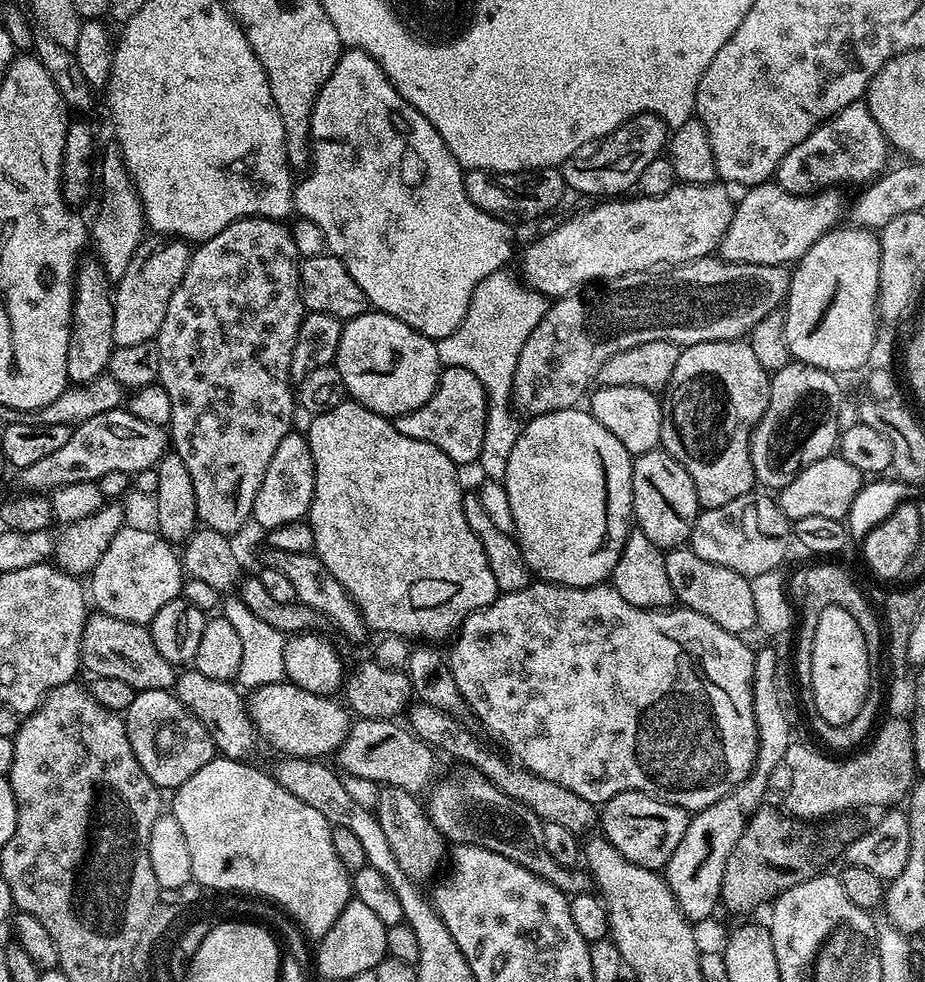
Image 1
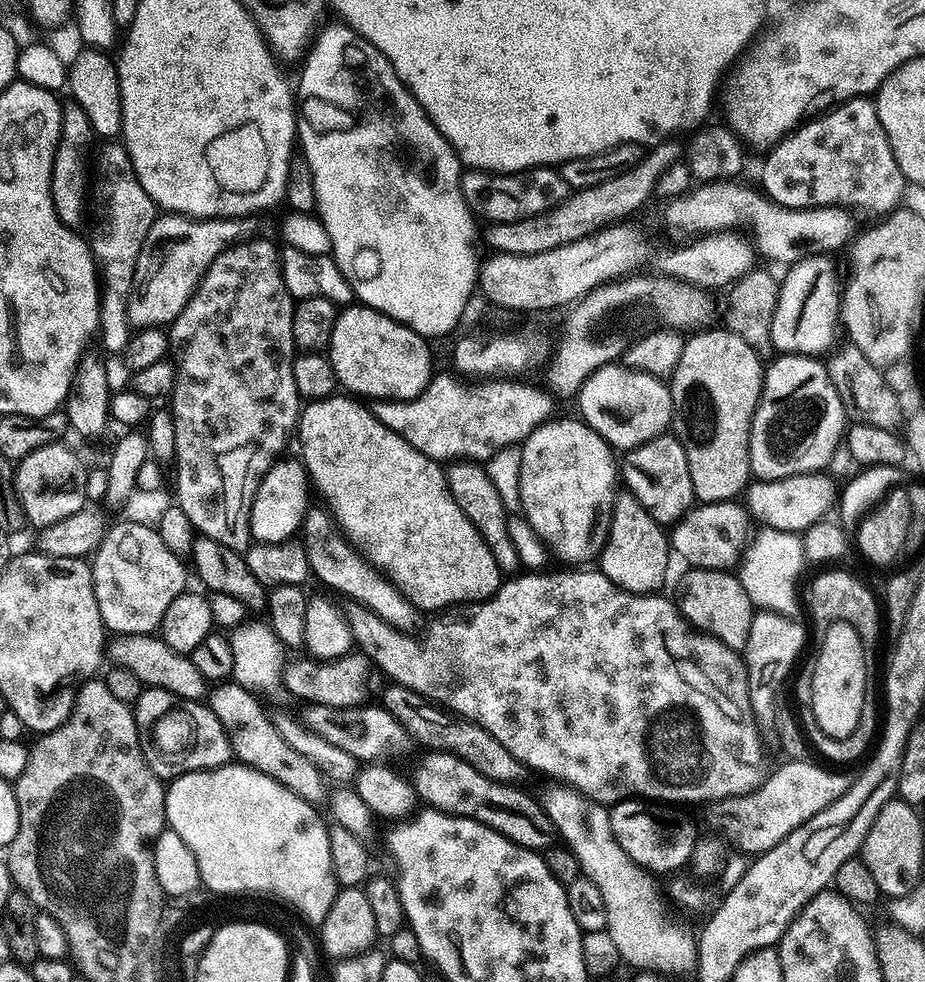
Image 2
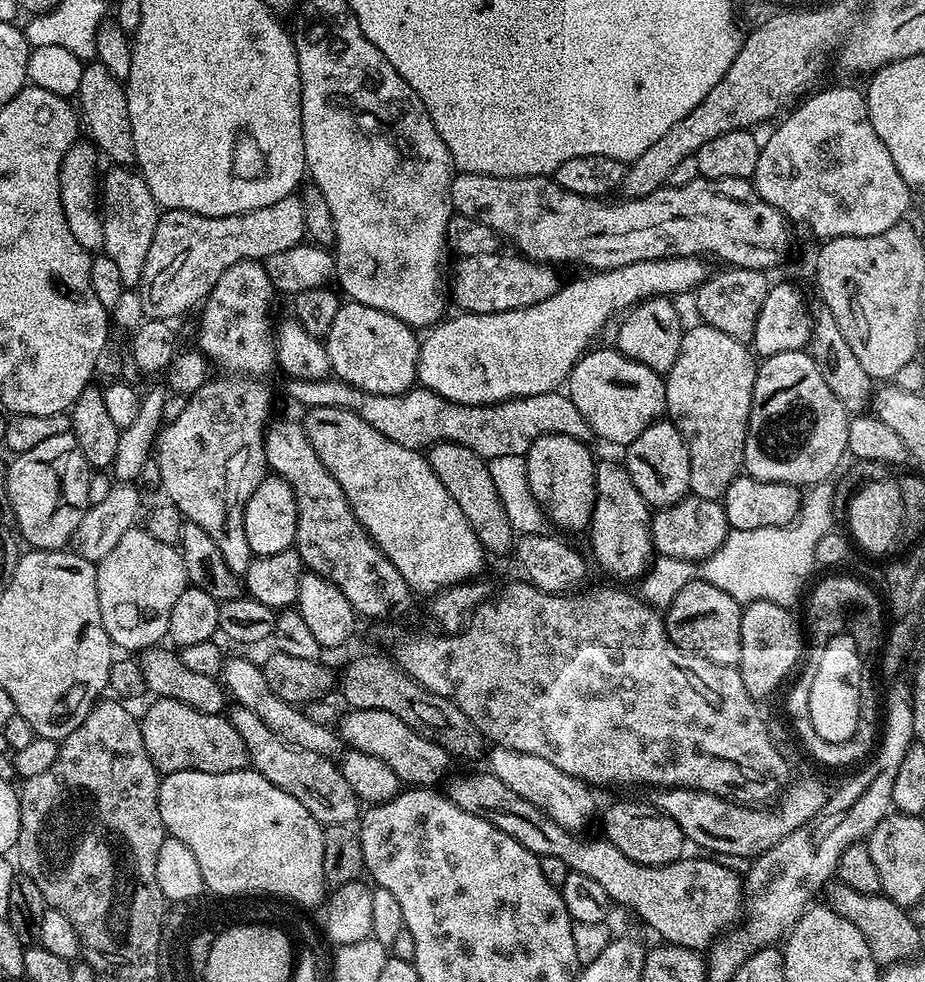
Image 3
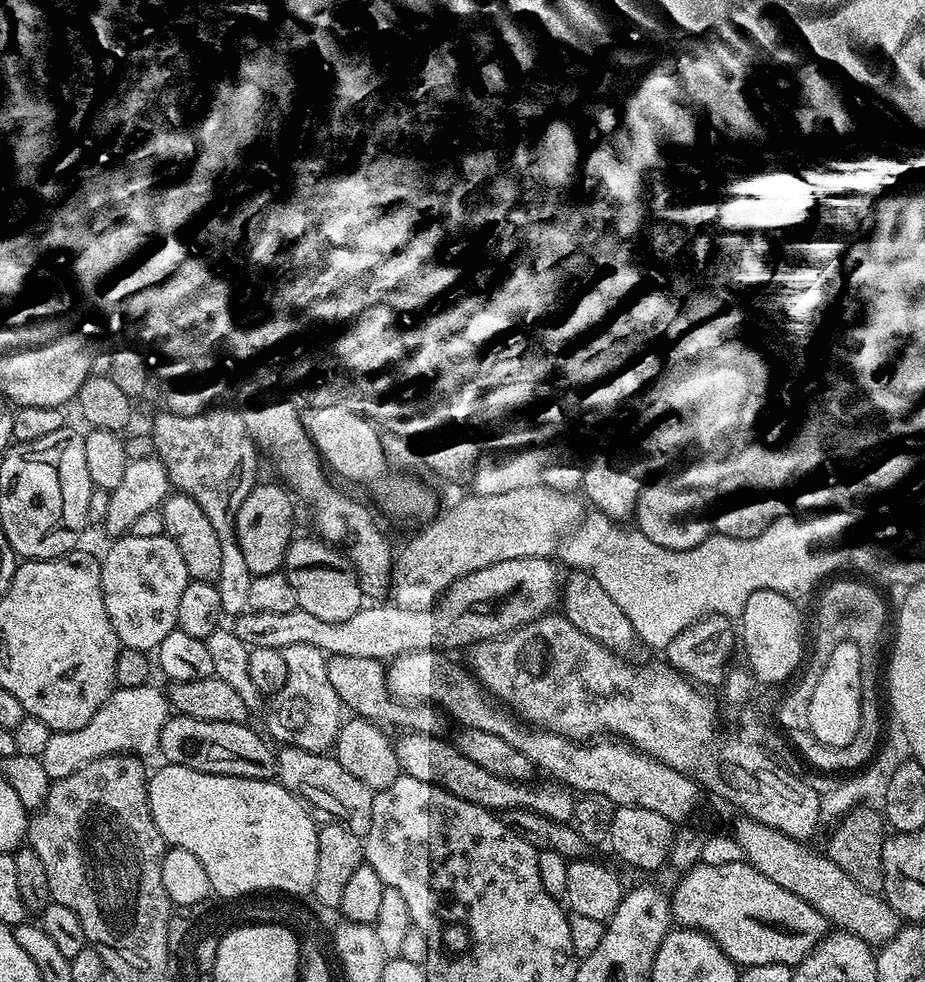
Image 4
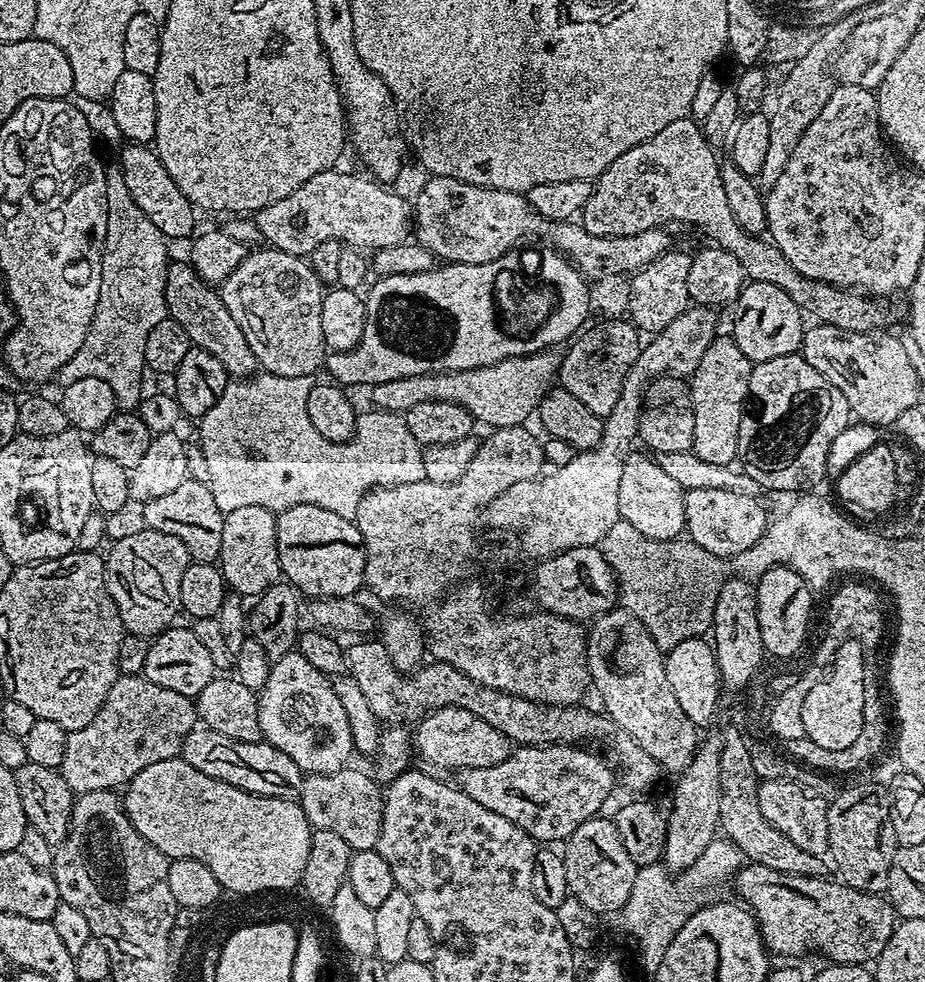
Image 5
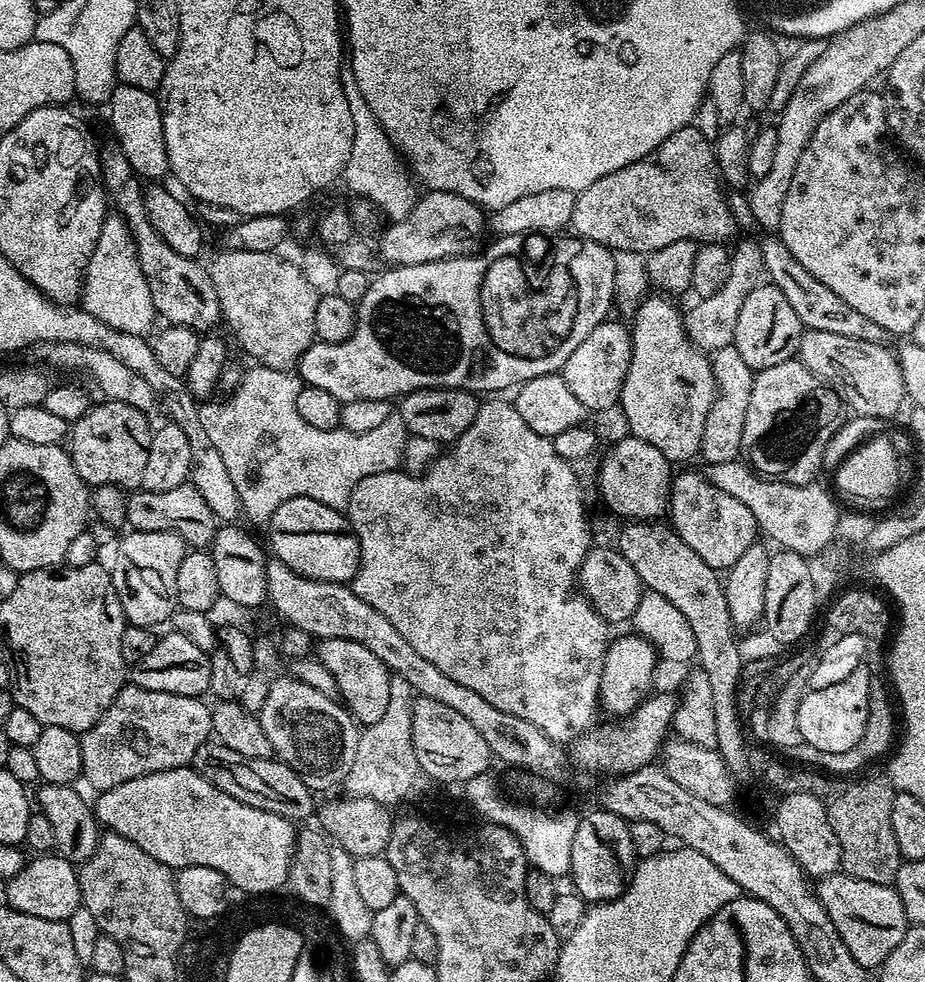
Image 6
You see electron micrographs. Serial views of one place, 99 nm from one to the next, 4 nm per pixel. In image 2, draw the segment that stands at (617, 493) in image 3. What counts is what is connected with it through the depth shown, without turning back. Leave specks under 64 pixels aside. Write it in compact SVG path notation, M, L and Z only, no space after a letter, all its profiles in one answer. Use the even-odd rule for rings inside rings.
M624 490L612 501L612 515L606 524L604 548L598 557L598 570L610 578L623 592L656 594L668 576L670 536L650 513Z

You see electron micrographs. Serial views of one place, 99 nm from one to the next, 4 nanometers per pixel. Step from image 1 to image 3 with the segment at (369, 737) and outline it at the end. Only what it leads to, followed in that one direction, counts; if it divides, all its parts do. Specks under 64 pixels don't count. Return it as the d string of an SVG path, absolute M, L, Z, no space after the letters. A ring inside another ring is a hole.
M481 770L477 776L454 776L447 781L449 784L446 789L446 795L454 802L454 806L490 822L495 828L502 830L502 834L510 834L510 838L514 838L514 842L526 846L526 850L530 850L535 856L562 858L562 862L566 862L569 872L586 874L586 878L594 878L594 882L598 882L598 886L602 886L602 890L606 890L608 899L613 905L626 904L633 908L661 936L661 941L676 944L680 948L707 950L721 939L724 931L727 933L741 919L746 899L745 885L740 876L736 877L735 870L727 868L724 865L727 863L721 862L719 859L688 860L689 858L681 858L669 864L639 864L626 858L626 854L622 854L622 850L618 850L618 846L614 846L607 838L583 840L585 838L583 835L558 826L558 822L554 822L554 818L542 814L542 810L538 810L538 806L534 806L534 802L526 802L526 798L514 794L514 790L509 790L503 782L498 782L498 778L494 778L492 773L487 770Z

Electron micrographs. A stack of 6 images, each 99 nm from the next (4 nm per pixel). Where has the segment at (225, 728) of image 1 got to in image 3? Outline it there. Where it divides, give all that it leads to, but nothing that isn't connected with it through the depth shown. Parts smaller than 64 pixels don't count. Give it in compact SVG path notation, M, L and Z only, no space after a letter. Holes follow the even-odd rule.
M233 707L230 719L234 730L242 734L242 742L246 742L248 763L262 778L266 778L274 786L278 786L286 794L298 798L306 810L321 826L329 824L351 825L361 815L362 804L357 800L354 790L350 790L350 782L346 782L343 771L329 757L314 754L314 750L302 750L287 744L254 710Z

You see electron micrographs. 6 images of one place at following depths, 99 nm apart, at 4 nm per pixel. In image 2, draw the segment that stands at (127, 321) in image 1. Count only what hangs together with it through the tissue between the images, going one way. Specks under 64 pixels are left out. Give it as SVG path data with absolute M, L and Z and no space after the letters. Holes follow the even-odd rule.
M175 214L161 215L146 234L144 247L148 250L164 248L164 253L156 257L143 254L137 260L135 279L140 282L144 280L144 285L139 285L138 291L131 297L128 304L128 320L131 327L139 330L141 328L164 328L171 325L172 321L178 318L178 314L182 314L186 302L192 297L196 287L200 285L200 278L206 274L214 258L218 258L218 254L225 252L230 244L237 243L245 235L244 228L240 224L243 223L236 218L198 220Z

